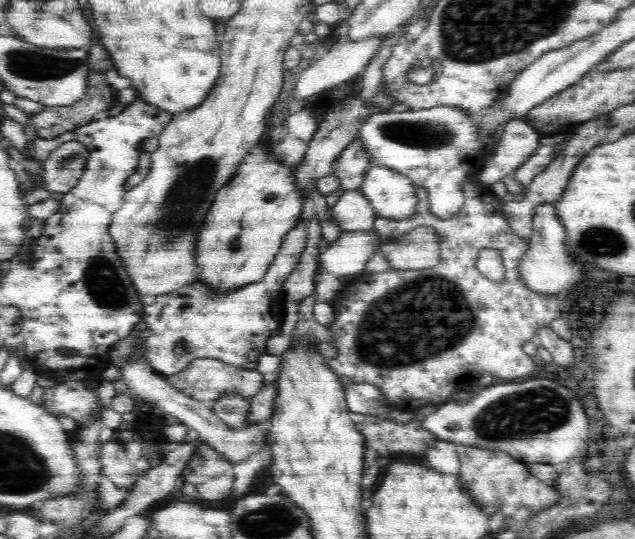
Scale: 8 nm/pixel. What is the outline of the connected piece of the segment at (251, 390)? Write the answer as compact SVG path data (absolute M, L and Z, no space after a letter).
M211 358L193 360L191 364L188 364L187 368L183 368L183 370L177 372L177 374L165 376L165 379L167 379L167 383L175 387L179 392L195 400L204 401L209 404L214 402L221 395L232 392L250 398L255 396L261 388L263 388L263 385L266 384L266 380L261 372L257 372L256 370L243 370L224 363L221 360Z

